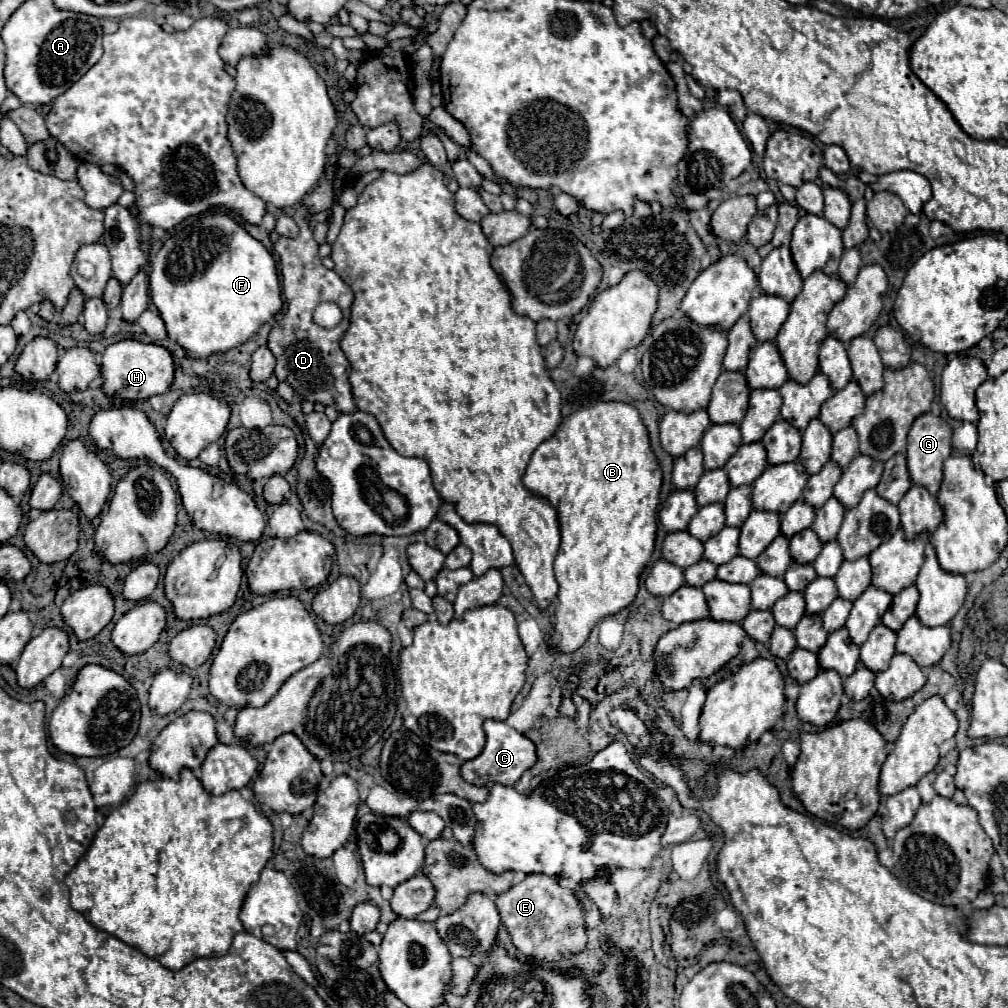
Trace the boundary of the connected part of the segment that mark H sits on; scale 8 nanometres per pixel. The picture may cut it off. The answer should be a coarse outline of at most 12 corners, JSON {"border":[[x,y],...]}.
{"border":[[112,343],[102,391],[138,401],[166,393],[174,357],[156,343]]}

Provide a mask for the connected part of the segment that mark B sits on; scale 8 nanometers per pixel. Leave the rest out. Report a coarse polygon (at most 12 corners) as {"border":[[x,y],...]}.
{"border":[[576,409],[524,485],[558,511],[556,651],[634,601],[662,477],[638,409]]}

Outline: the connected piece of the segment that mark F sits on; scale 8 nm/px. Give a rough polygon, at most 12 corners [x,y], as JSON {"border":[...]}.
{"border":[[228,213],[150,261],[168,337],[206,359],[282,309],[272,253]]}

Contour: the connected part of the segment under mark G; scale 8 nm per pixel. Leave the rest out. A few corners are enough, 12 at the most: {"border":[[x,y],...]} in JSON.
{"border":[[932,413],[908,433],[908,471],[938,493],[952,453],[950,425]]}

